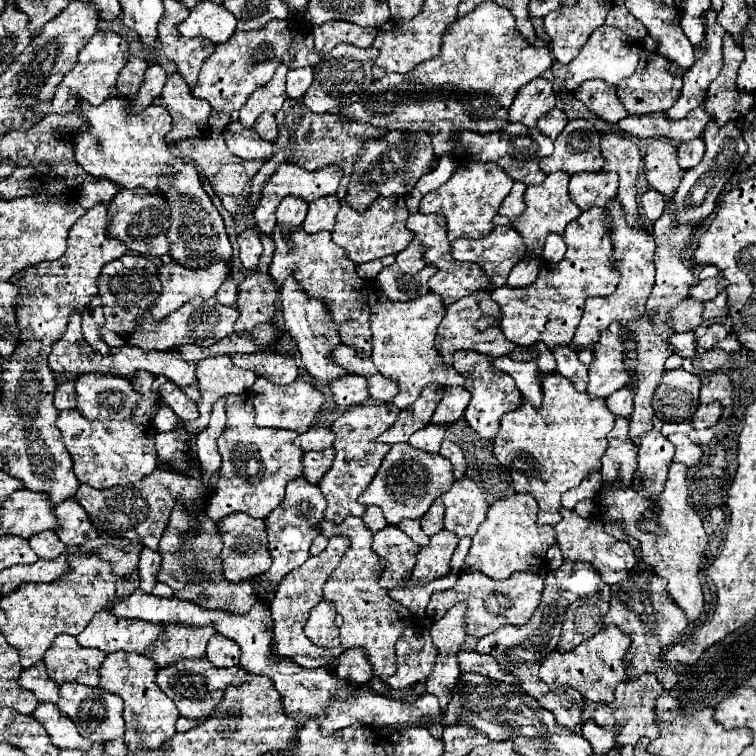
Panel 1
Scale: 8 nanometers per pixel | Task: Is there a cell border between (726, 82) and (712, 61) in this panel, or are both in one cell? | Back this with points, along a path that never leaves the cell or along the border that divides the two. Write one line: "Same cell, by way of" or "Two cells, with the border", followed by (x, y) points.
Two cells, with the border (703, 106), (703, 104), (707, 101), (707, 92), (710, 88), (710, 85), (718, 78), (718, 75), (722, 70), (723, 38), (726, 36), (727, 33)

